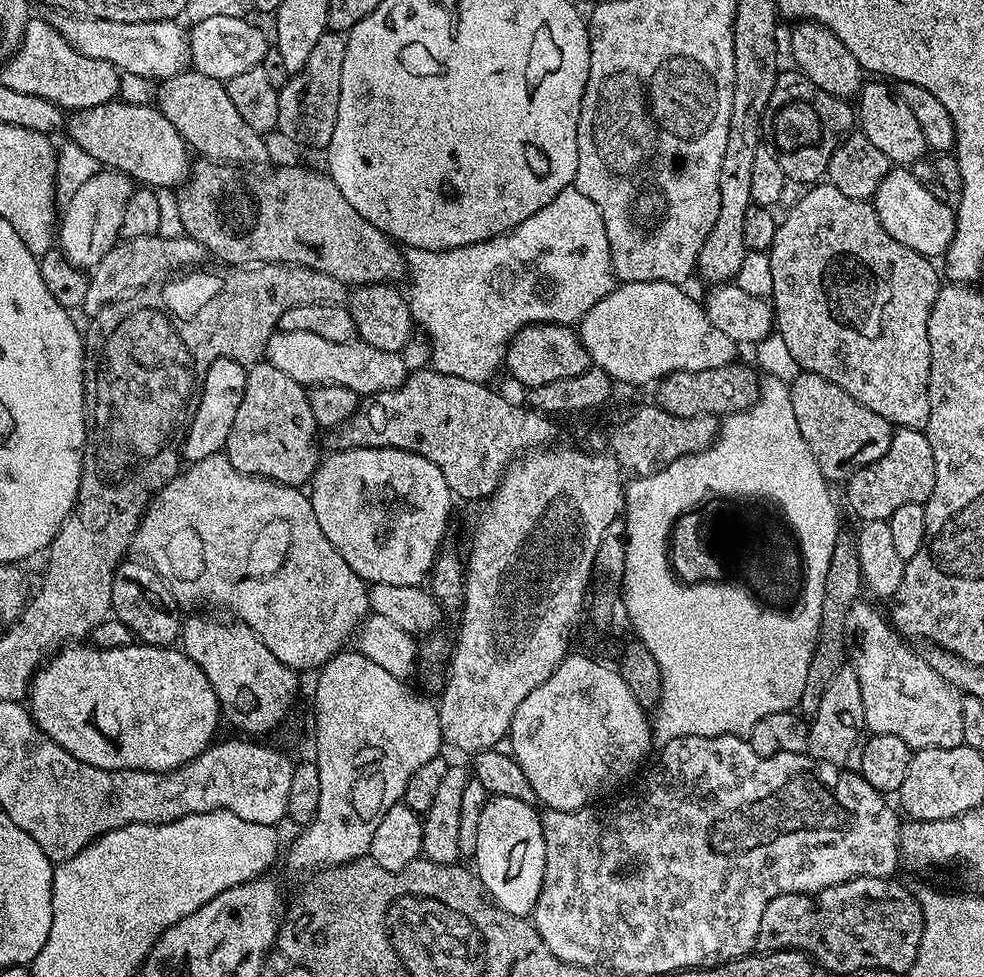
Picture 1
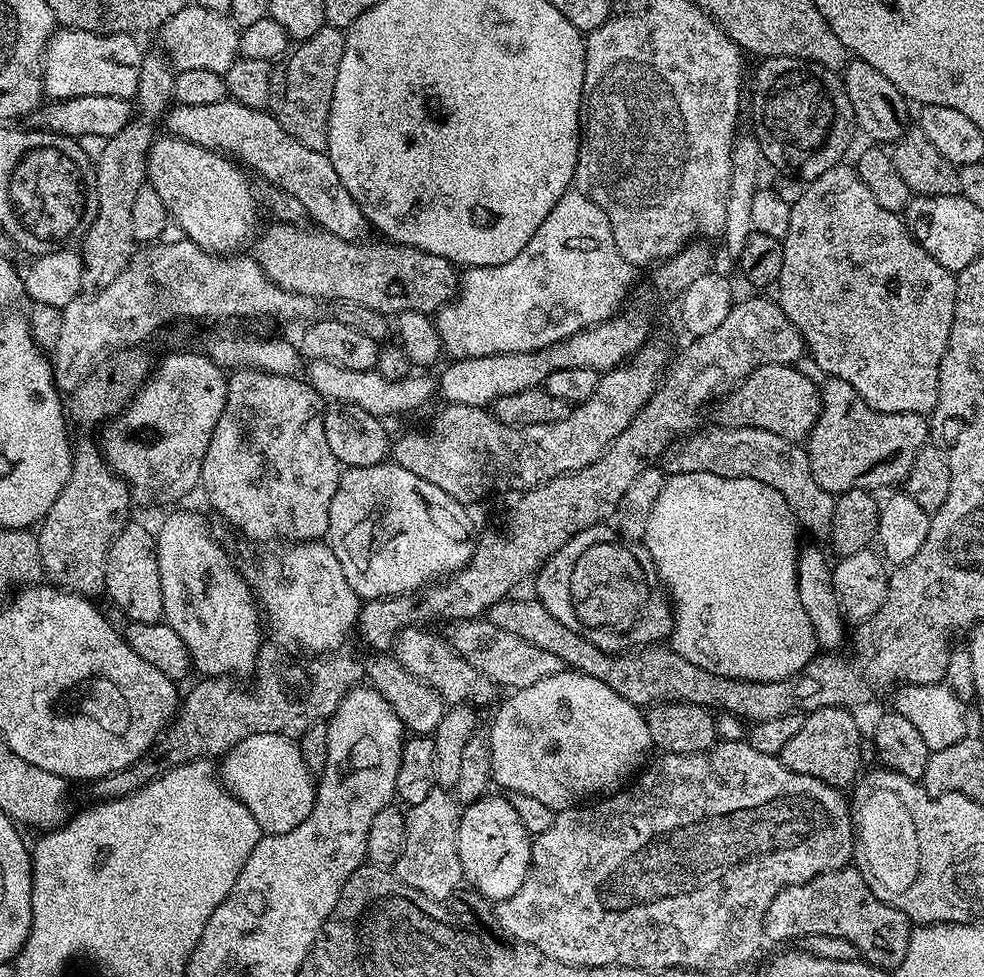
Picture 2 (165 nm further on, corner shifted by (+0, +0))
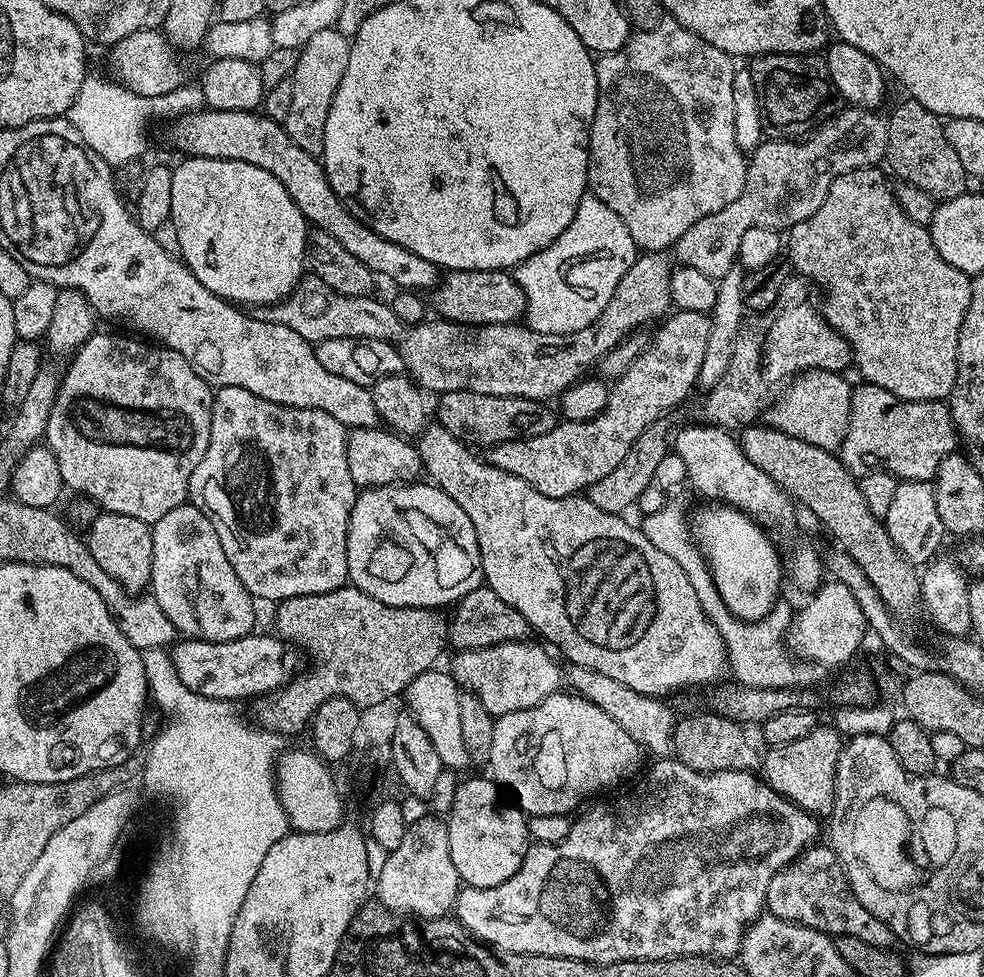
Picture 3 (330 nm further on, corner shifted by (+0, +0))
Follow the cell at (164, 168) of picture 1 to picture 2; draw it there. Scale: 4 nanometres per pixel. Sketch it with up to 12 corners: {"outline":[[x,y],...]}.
{"outline":[[156,138],[146,180],[202,250],[257,235],[253,185],[227,155]]}

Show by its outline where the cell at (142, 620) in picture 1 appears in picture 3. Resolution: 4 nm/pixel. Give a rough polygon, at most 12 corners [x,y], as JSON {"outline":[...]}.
{"outline":[[101,511],[86,543],[127,592],[151,585],[152,529]]}

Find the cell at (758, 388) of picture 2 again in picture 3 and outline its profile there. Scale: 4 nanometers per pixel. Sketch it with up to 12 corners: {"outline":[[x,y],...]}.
{"outline":[[817,368],[791,377],[763,423],[836,452],[853,385]]}

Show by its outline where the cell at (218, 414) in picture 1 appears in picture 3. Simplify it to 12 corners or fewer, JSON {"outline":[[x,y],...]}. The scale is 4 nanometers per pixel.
{"outline":[[100,330],[48,412],[65,489],[151,526],[188,500],[214,389]]}

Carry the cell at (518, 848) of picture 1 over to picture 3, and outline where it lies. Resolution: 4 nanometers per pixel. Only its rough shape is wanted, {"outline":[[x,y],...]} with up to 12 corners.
{"outline":[[495,779],[464,780],[446,815],[469,888],[506,882],[530,847]]}

